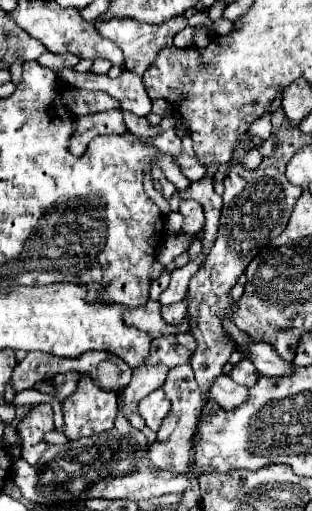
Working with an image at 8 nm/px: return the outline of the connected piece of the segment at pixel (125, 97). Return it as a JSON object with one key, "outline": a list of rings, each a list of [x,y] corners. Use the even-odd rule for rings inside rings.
{"outline":[[[64,68],[58,74],[64,82],[70,86],[82,88],[82,90],[100,90],[106,92],[108,96],[116,98],[122,104],[122,110],[128,110],[136,116],[146,116],[150,114],[152,100],[148,98],[142,76],[132,74],[130,70],[122,70],[118,78],[108,78],[108,76],[98,76],[98,74],[78,74],[72,68]]]}

